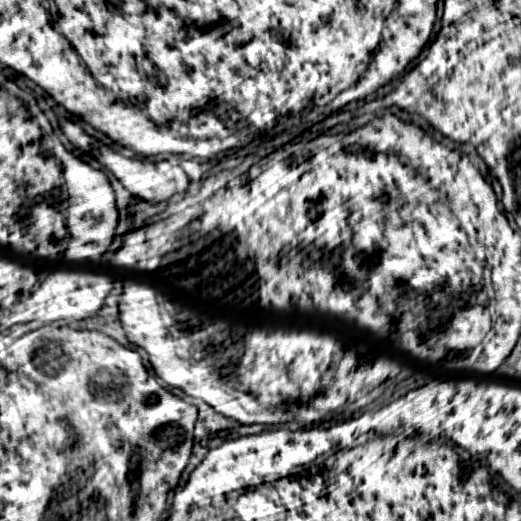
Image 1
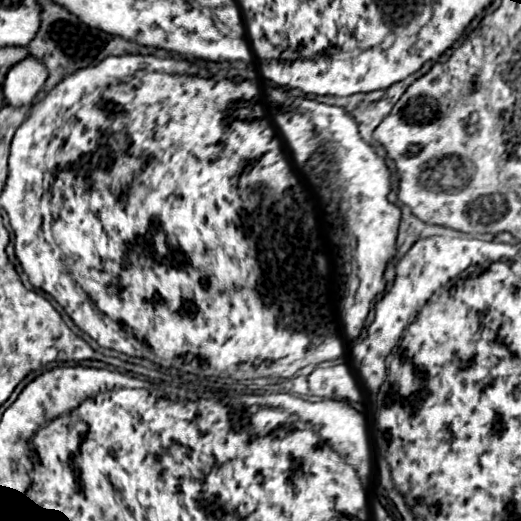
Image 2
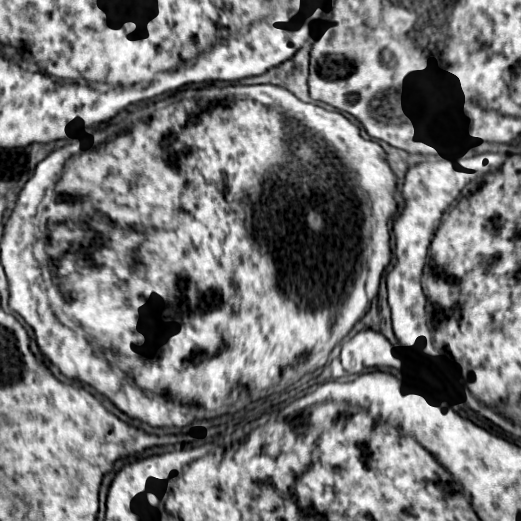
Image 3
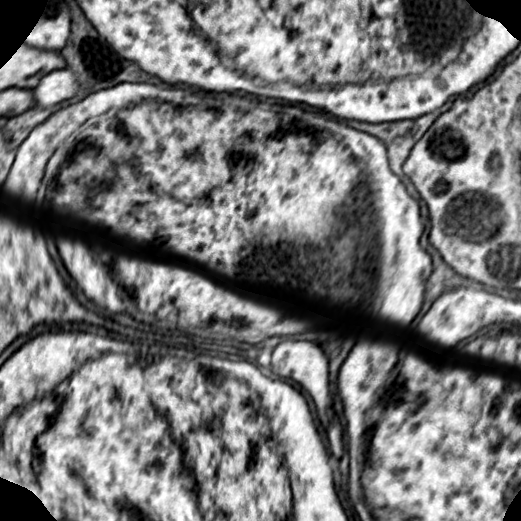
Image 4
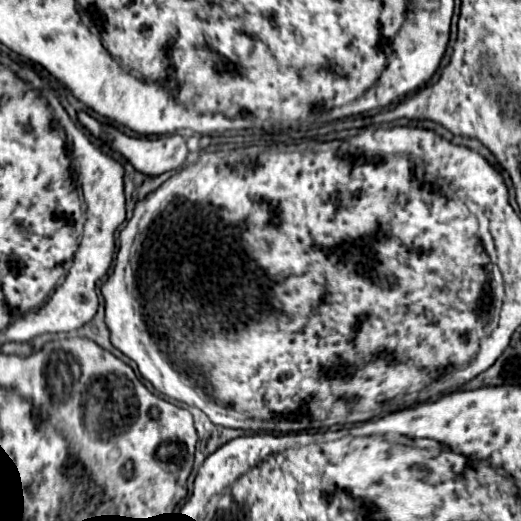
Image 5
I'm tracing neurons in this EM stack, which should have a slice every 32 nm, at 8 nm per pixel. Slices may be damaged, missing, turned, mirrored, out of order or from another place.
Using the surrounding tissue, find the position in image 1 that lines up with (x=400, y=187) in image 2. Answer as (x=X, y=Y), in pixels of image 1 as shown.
(x=141, y=364)

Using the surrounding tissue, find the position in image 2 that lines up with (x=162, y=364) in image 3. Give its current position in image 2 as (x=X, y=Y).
(x=123, y=297)

